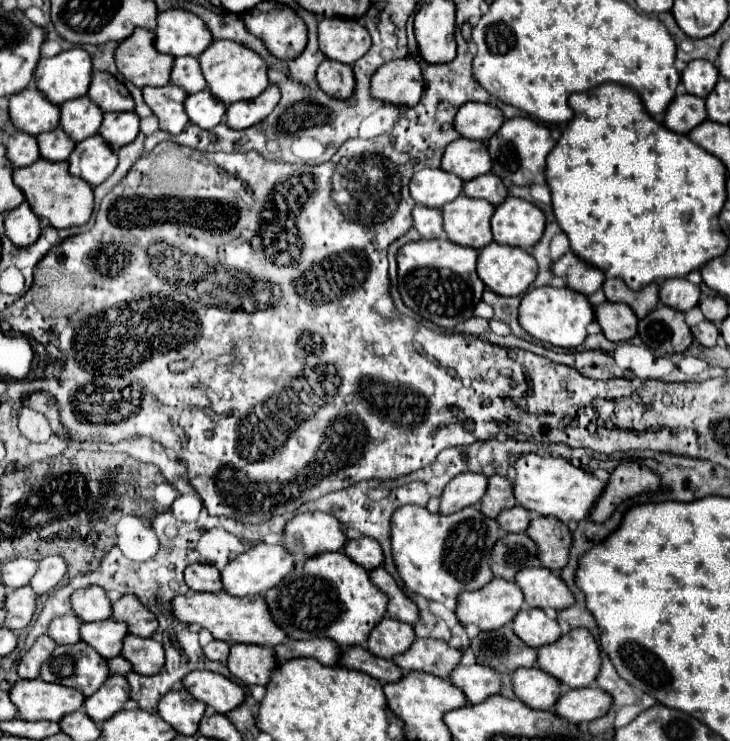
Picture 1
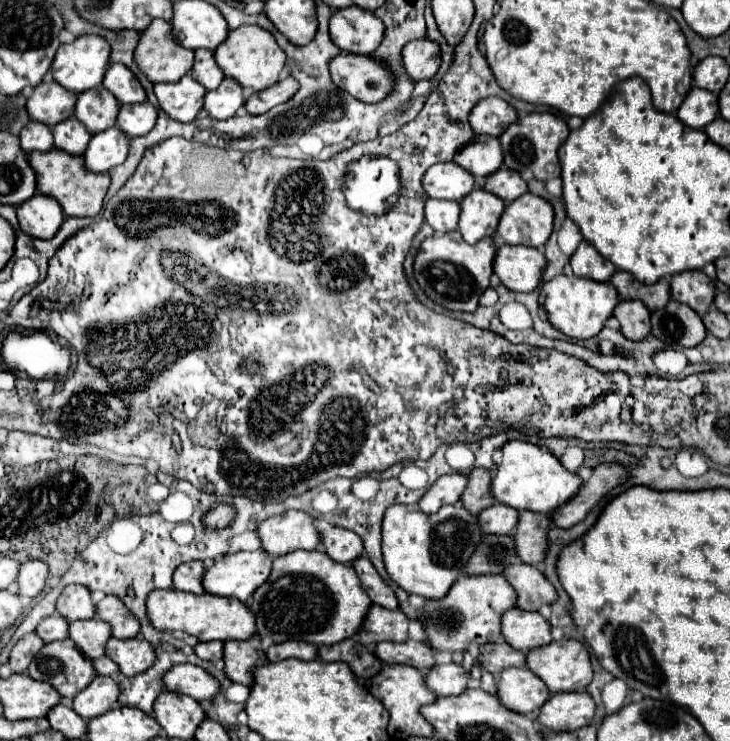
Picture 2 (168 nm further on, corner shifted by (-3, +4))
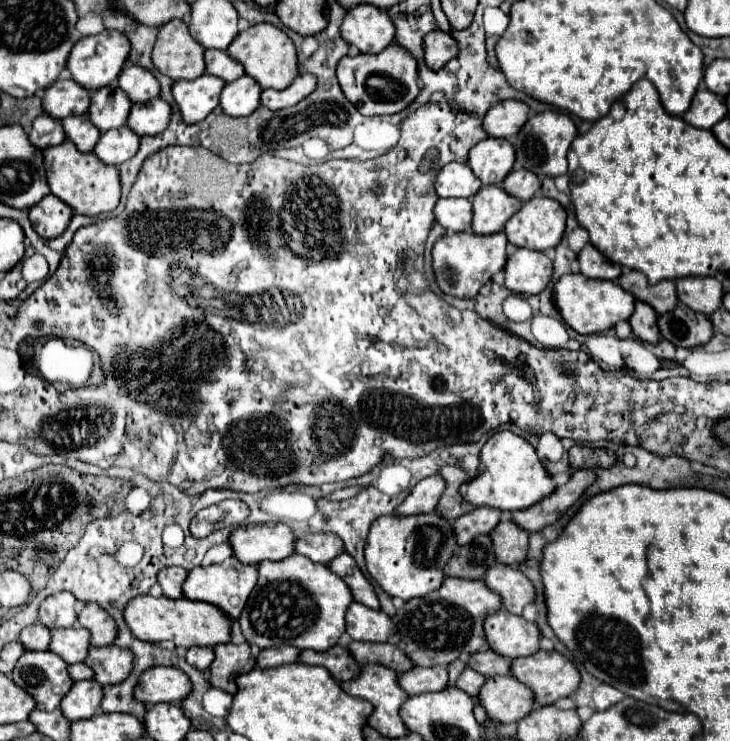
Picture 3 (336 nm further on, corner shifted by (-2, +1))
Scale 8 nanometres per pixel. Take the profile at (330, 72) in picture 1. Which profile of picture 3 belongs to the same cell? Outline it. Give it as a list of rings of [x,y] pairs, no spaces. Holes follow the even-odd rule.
[[[388,45],[382,53],[376,55],[356,55],[342,57],[338,63],[338,81],[352,105],[362,115],[392,115],[406,109],[418,95],[418,73],[416,61],[412,55],[406,55],[402,47]]]

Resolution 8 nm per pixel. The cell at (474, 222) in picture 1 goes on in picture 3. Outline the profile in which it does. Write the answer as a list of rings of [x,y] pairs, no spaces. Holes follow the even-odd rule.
[[[500,185],[482,187],[472,197],[472,231],[476,235],[492,235],[504,229],[504,223],[522,207]]]

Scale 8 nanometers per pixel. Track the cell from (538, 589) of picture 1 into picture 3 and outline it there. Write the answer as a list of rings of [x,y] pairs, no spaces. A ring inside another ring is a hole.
[[[496,563],[486,571],[484,581],[500,593],[502,605],[514,615],[522,615],[522,609],[536,599],[536,587],[518,567]]]

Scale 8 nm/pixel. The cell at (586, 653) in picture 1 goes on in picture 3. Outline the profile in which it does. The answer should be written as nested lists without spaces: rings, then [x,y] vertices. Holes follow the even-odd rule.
[[[538,651],[534,655],[514,659],[512,661],[512,675],[518,681],[522,681],[524,685],[532,687],[538,705],[552,705],[554,701],[558,701],[562,697],[570,697],[580,685],[580,673],[578,673],[574,661],[564,657],[558,651],[550,651],[550,653],[548,651]]]

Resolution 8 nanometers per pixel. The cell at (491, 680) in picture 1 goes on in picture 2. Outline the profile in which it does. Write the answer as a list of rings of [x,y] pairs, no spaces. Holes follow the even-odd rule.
[[[435,664],[425,674],[425,684],[435,696],[455,696],[469,684],[469,674],[457,664]]]

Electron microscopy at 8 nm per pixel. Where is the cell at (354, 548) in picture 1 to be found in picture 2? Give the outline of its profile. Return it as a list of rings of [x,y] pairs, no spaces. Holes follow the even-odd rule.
[[[331,528],[321,534],[321,546],[323,550],[333,556],[335,562],[349,564],[363,552],[363,542],[355,532],[343,530],[343,528]]]

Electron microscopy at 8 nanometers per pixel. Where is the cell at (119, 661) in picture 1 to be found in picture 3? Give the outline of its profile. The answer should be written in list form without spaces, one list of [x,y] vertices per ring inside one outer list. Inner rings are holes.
[[[86,663],[70,665],[68,671],[70,671],[70,677],[72,677],[74,681],[78,681],[78,679],[94,679],[94,671],[92,671],[92,667],[88,667]]]

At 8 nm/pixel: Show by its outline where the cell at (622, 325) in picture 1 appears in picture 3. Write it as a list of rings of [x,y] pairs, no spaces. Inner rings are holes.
[[[636,301],[634,313],[628,319],[628,323],[632,327],[632,333],[644,343],[658,343],[660,331],[658,331],[658,325],[656,325],[656,317],[658,315],[650,305],[646,305],[642,301]]]

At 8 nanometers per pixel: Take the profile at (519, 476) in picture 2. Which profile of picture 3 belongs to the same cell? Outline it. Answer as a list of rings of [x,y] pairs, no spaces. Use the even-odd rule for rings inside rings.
[[[512,431],[494,433],[482,447],[480,461],[482,465],[478,469],[478,477],[460,487],[462,497],[474,505],[486,505],[500,511],[518,511],[540,503],[556,489],[556,483],[538,459],[534,447]]]

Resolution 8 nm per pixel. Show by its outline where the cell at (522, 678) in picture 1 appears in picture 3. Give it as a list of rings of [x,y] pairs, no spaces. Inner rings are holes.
[[[496,675],[486,679],[480,689],[480,701],[486,707],[488,717],[498,719],[500,723],[520,721],[536,705],[532,689],[512,675]]]

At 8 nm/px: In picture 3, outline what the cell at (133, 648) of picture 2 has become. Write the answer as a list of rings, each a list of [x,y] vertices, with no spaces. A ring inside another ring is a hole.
[[[92,647],[90,655],[84,661],[86,665],[94,667],[96,681],[102,685],[122,683],[134,665],[134,655],[124,647]]]

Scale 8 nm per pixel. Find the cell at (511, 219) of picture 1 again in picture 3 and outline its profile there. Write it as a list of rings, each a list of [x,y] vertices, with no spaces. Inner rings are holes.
[[[532,197],[506,221],[504,233],[516,247],[544,251],[558,245],[564,227],[566,211],[558,201],[548,197]]]

